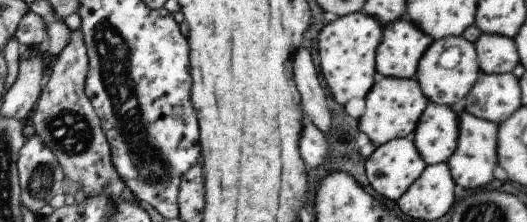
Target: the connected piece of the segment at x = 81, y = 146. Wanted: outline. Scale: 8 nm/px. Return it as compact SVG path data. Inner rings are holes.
M80 28L72 29L68 46L60 56L51 60L49 70L49 82L31 120L35 131L60 160L66 174L64 193L75 195L82 190L85 195L96 196L106 192L112 200L118 200L127 185L115 168L110 142L95 106L88 98L89 53L84 32Z

